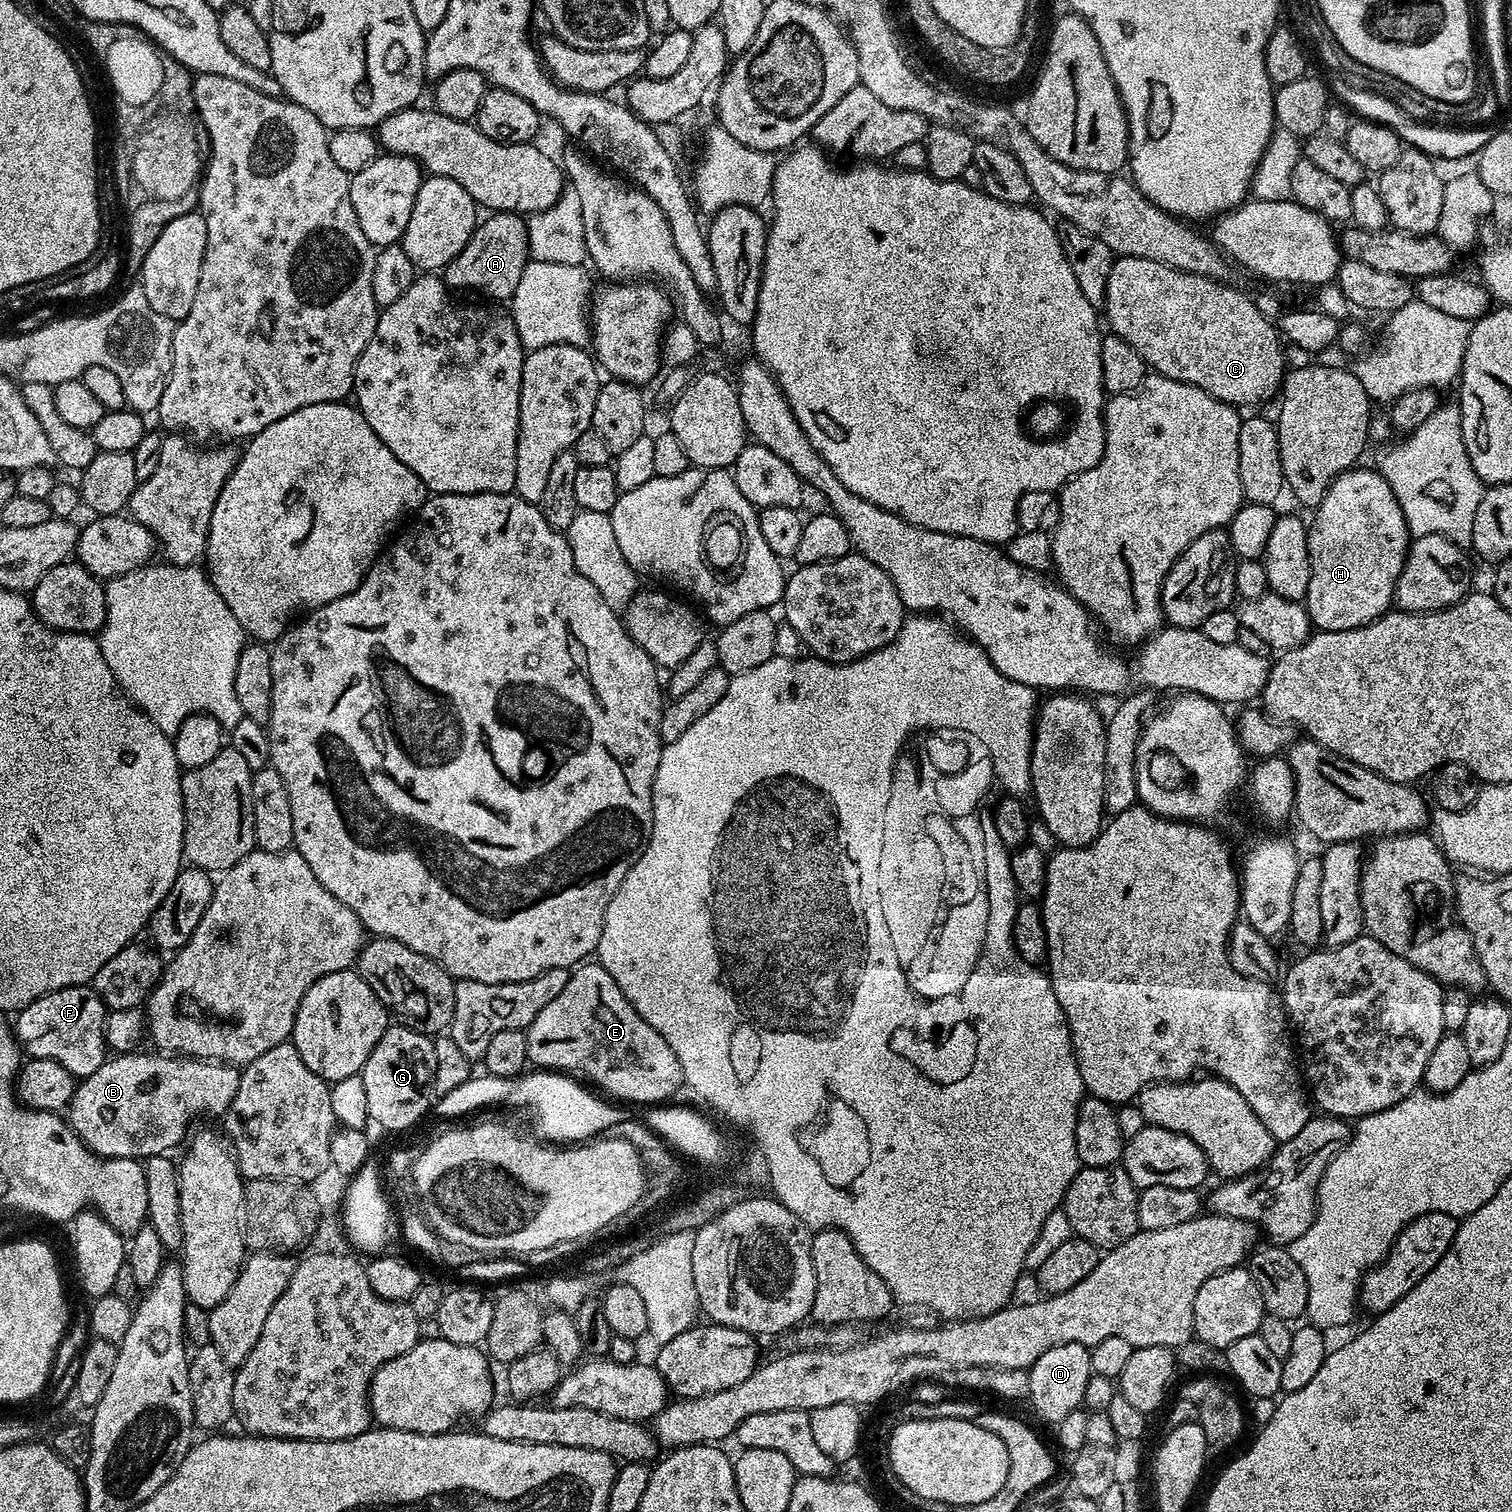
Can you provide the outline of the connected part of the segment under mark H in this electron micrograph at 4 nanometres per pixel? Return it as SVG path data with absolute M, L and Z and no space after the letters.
M1357 466L1355 468L1347 468L1341 476L1334 478L1330 490L1326 490L1326 498L1322 498L1322 502L1314 510L1313 516L1316 517L1310 520L1308 529L1308 549L1310 550L1312 573L1310 574L1310 586L1308 587L1308 595L1306 597L1308 617L1312 619L1313 629L1322 632L1337 632L1338 630L1354 630L1355 628L1374 623L1378 617L1384 615L1385 612L1393 607L1396 598L1396 583L1404 569L1410 543L1408 520L1402 514L1402 506L1394 494L1390 482L1386 482L1386 478L1375 467L1363 468L1363 466Z

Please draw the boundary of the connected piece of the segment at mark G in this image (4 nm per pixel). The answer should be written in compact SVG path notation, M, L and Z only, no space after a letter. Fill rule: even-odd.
M389 1026L378 1038L378 1046L366 1058L359 1076L366 1085L370 1105L370 1121L381 1124L388 1132L404 1132L412 1128L433 1107L434 1046L433 1037L407 1026Z

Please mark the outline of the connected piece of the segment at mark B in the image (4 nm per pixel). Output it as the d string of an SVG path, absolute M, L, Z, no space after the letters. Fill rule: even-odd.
M144 1051L125 1052L105 1059L98 1070L94 1070L94 1074L83 1077L77 1083L76 1093L67 1106L68 1123L80 1141L99 1156L106 1156L110 1160L140 1160L171 1153L171 1148L189 1135L195 1116L223 1117L234 1102L234 1094L238 1094L239 1067L225 1064L223 1060L197 1060L194 1056Z

